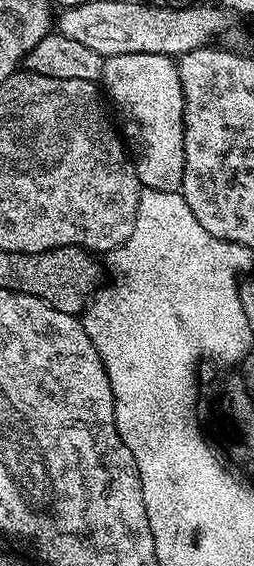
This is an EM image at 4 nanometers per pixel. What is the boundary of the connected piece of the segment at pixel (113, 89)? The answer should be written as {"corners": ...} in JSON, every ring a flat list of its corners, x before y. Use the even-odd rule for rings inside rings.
{"corners":[[115,54,106,59,101,80,111,104,113,99,114,106,129,123,129,129,123,132,123,136,127,141,128,151,133,155,133,165,137,168,142,189,178,191,185,161,185,103,177,60,163,54]]}

